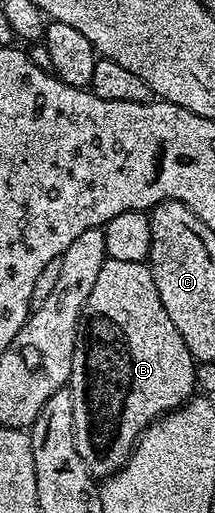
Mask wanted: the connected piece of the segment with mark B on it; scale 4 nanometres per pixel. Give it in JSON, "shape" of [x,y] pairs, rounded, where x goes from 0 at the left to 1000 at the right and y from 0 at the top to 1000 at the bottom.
{"shape":[[[502,503],[488,515],[470,515],[470,532],[451,536],[451,548],[433,552],[433,569],[414,569],[414,585],[395,585],[386,614],[367,620],[358,671],[340,686],[340,717],[321,747],[321,758],[340,772],[340,834],[358,858],[358,889],[377,889],[377,897],[395,897],[395,912],[414,912],[414,920],[442,934],[493,936],[540,924],[549,916],[567,916],[577,904],[609,895],[628,864],[665,848],[665,840],[735,815],[833,797],[851,786],[888,782],[916,760],[912,715],[902,694],[879,686],[879,678],[860,678],[860,663],[842,663],[842,647],[823,647],[823,639],[805,639],[805,624],[786,624],[786,608],[767,608],[767,593],[749,593],[749,577],[730,569],[730,554],[721,540],[702,534],[698,517],[679,509],[605,513],[516,503]]]}

